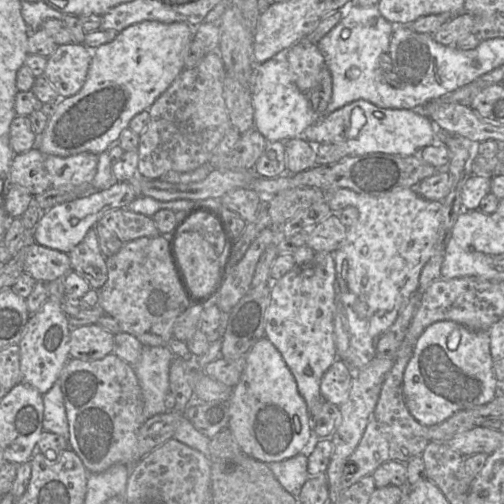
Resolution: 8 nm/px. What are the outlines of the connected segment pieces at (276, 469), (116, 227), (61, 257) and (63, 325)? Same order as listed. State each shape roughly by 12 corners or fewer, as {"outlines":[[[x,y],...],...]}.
{"outlines":[[[299,453],[268,463],[281,486],[297,499],[309,478]],[[127,207],[95,225],[105,257],[161,235],[152,217]],[[31,245],[24,273],[37,282],[63,278],[69,254]],[[46,300],[18,346],[23,382],[46,394],[70,358],[68,316]]]}

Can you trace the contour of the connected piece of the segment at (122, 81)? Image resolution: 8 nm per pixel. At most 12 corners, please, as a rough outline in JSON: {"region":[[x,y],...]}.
{"region":[[145,20],[92,50],[38,135],[99,155],[184,70],[194,27]]}

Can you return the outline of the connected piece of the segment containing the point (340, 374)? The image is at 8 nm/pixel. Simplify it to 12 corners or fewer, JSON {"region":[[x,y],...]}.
{"region":[[337,359],[320,383],[324,401],[344,404],[353,370]]}

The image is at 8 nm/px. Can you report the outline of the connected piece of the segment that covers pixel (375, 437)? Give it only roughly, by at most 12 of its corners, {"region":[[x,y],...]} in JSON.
{"region":[[401,346],[365,432],[346,461],[341,492],[388,461],[408,463],[431,442],[410,413]]}

